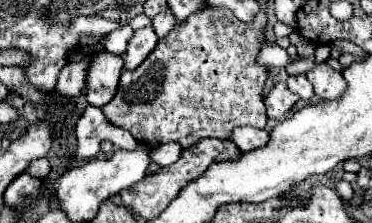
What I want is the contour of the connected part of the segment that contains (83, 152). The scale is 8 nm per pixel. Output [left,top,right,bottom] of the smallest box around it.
[74,105,138,163]

